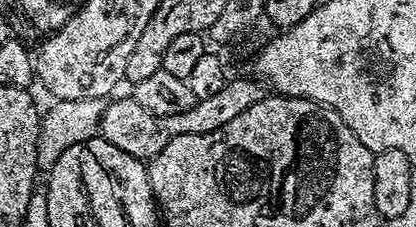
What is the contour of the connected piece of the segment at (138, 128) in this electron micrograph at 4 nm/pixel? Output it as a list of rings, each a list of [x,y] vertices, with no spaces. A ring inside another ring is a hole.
[[[231,77],[224,84],[224,88],[220,88],[220,92],[216,92],[216,96],[208,96],[208,100],[197,100],[192,108],[188,108],[188,112],[180,112],[176,116],[156,116],[152,112],[140,108],[140,104],[136,104],[133,96],[118,98],[115,102],[107,101],[106,111],[103,112],[98,125],[100,137],[108,140],[108,144],[116,144],[116,148],[120,148],[120,152],[128,152],[128,156],[143,160],[152,159],[160,152],[164,152],[168,140],[185,134],[216,132],[216,128],[224,128],[224,124],[228,124],[228,120],[240,116],[240,112],[248,112],[248,108],[252,108],[252,104],[267,98],[267,87],[257,77],[249,77]]]

